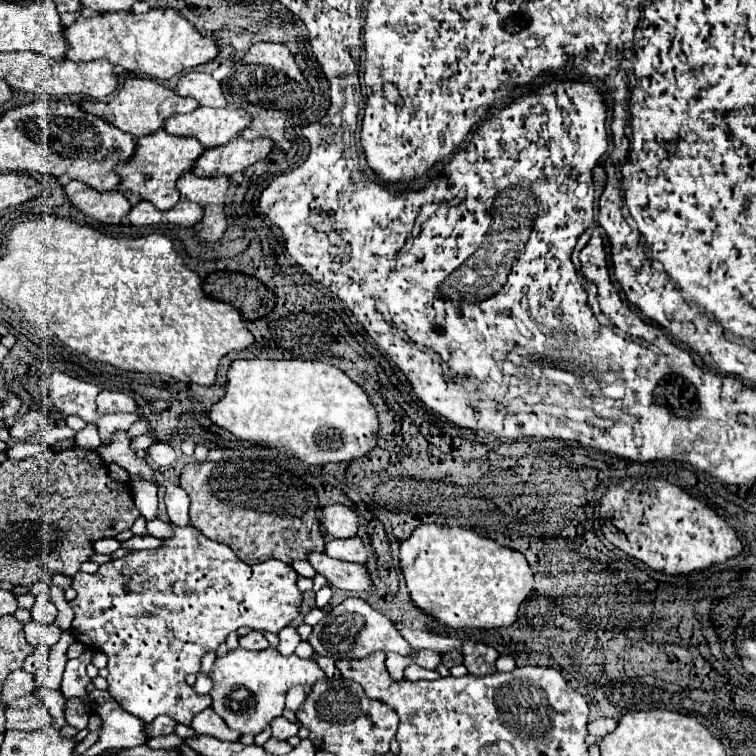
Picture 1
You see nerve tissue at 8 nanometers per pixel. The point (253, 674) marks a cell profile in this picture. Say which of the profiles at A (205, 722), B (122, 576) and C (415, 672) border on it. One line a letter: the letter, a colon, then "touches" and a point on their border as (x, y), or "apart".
A: touches (225, 721)
B: touches (211, 699)
C: apart

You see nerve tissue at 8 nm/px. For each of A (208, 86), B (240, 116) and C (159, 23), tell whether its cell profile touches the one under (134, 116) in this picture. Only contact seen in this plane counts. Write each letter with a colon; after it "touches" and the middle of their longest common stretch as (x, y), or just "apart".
A: touches (188, 96)
B: touches (179, 114)
C: touches (145, 76)

